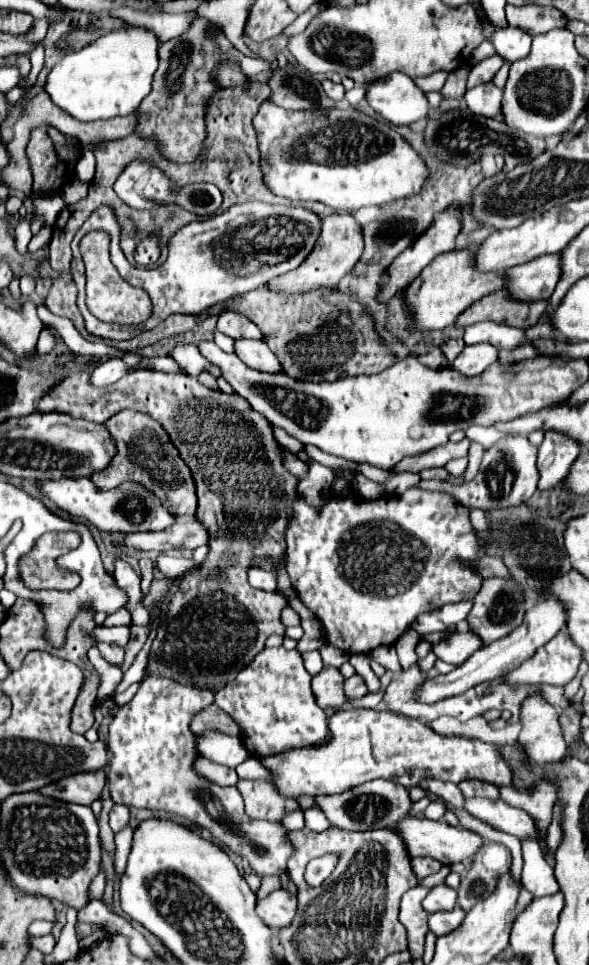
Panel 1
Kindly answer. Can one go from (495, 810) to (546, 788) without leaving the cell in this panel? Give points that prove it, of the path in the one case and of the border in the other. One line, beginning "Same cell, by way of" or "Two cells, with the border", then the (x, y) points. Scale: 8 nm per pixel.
Two cells, with the border (500, 799), (508, 803), (508, 805), (523, 809), (525, 812), (528, 812), (528, 815), (532, 816), (538, 832), (537, 838)

